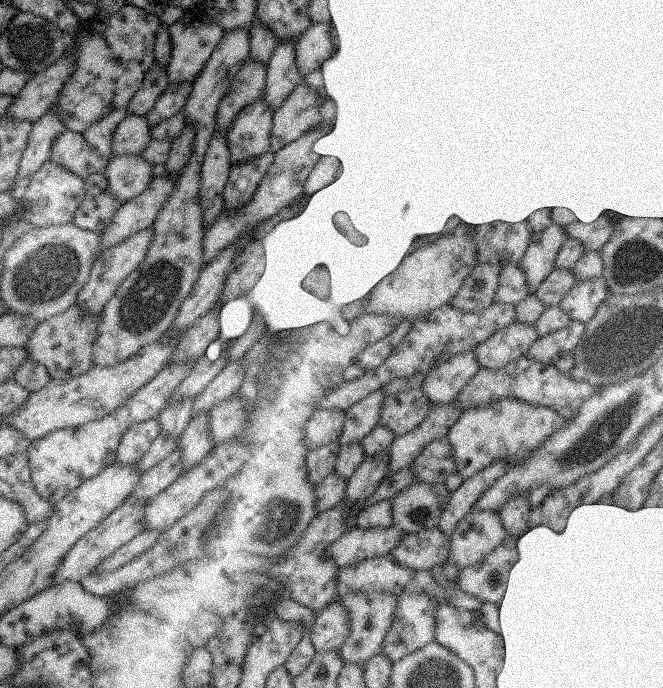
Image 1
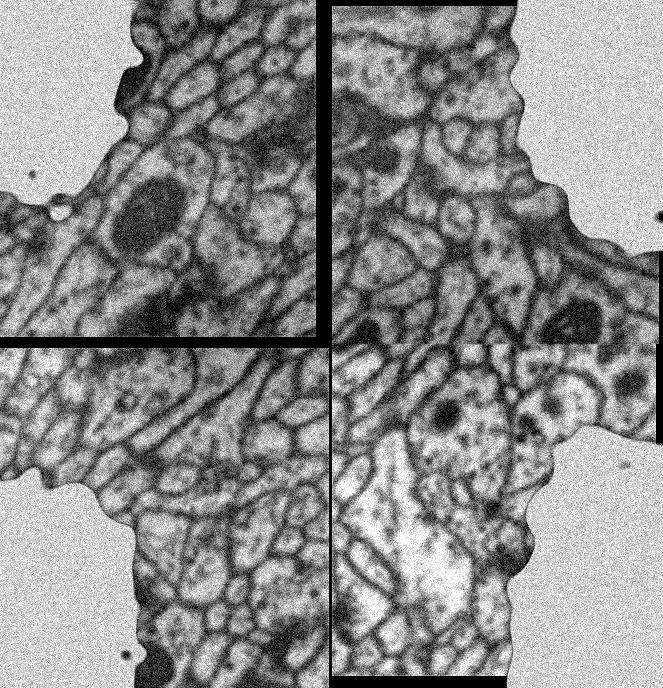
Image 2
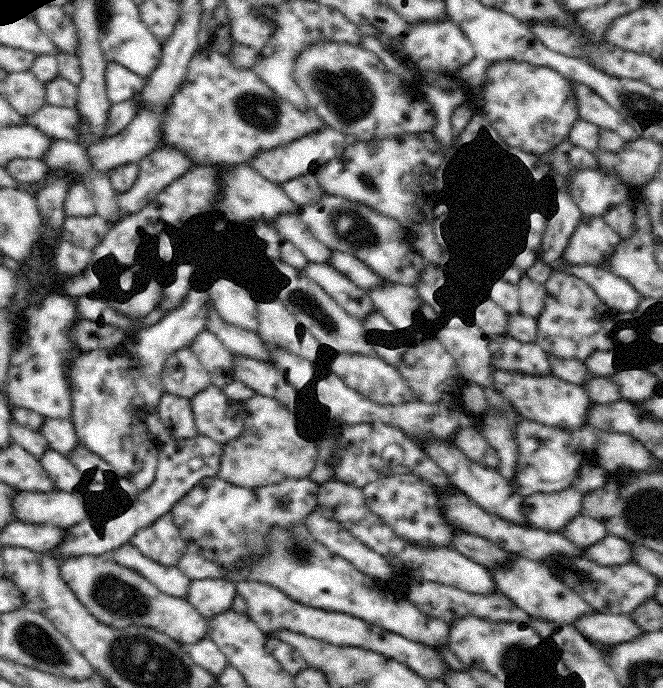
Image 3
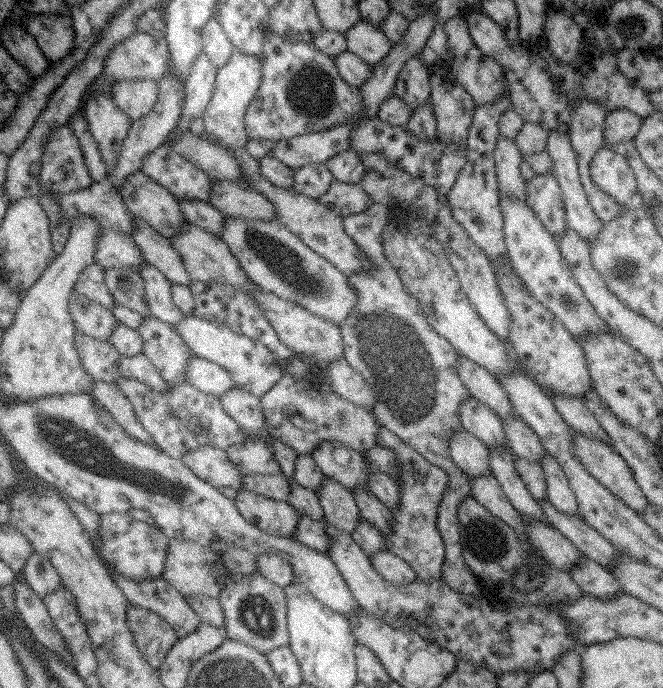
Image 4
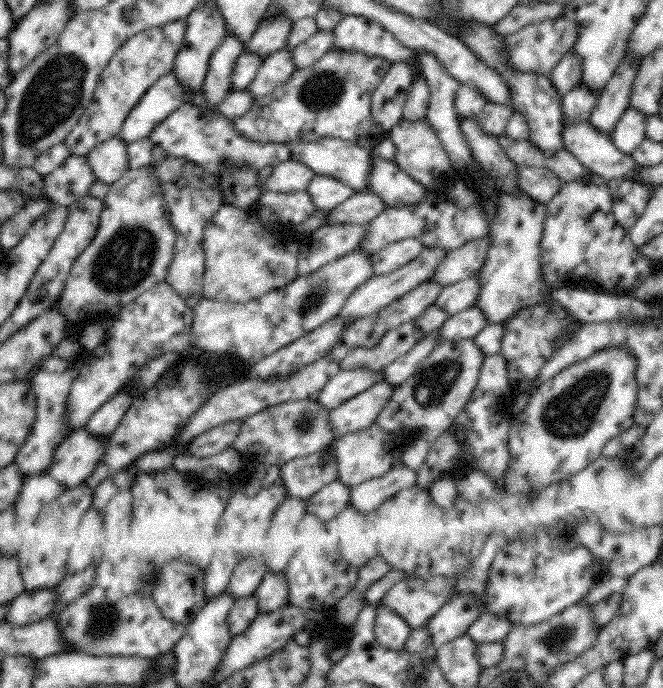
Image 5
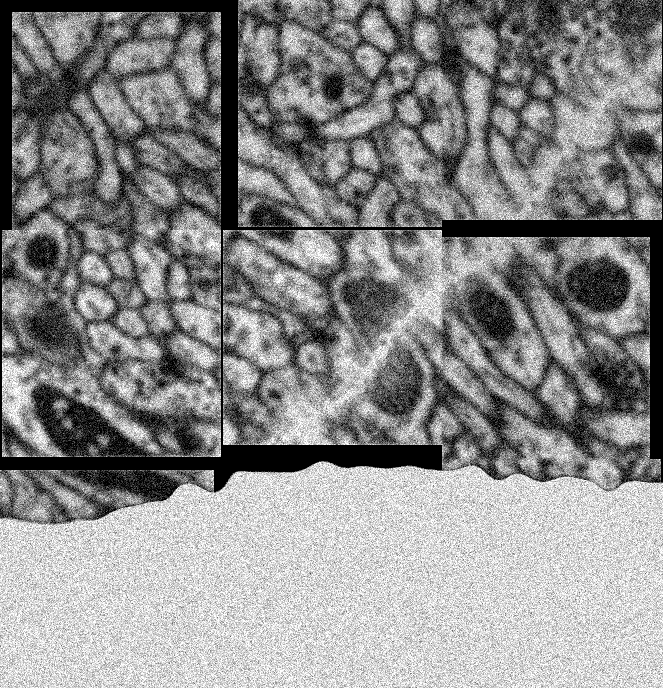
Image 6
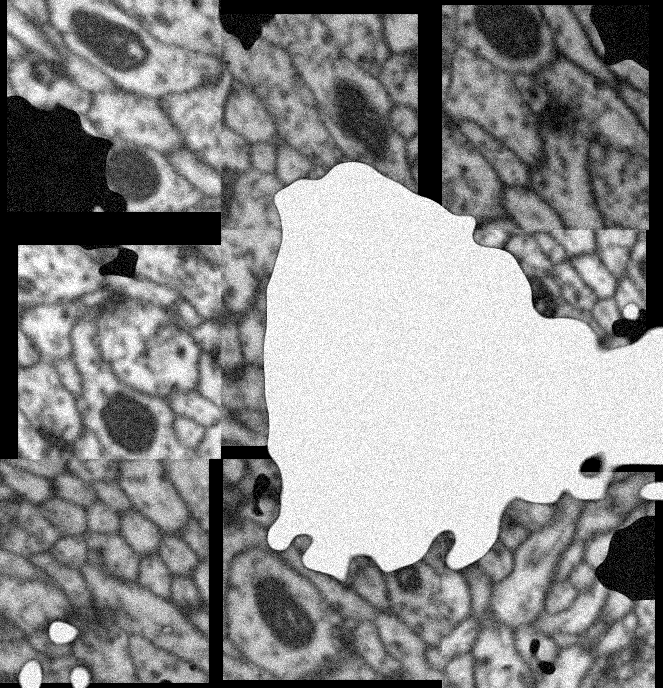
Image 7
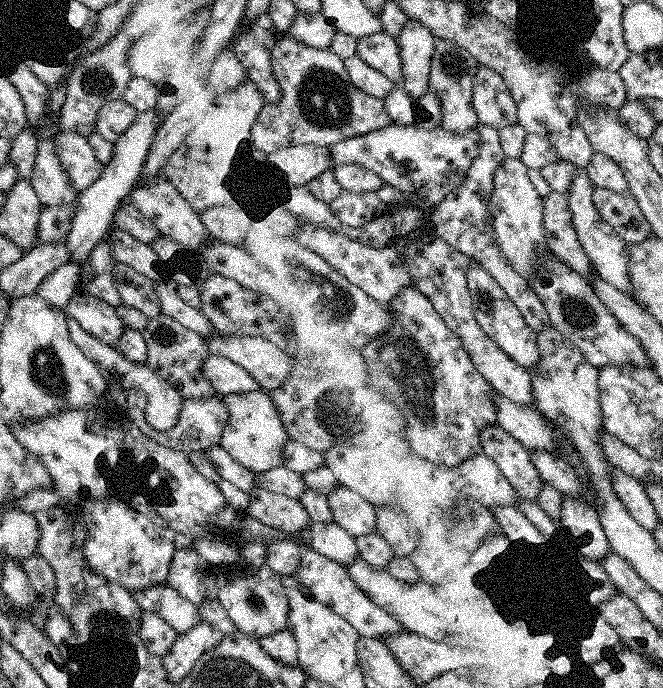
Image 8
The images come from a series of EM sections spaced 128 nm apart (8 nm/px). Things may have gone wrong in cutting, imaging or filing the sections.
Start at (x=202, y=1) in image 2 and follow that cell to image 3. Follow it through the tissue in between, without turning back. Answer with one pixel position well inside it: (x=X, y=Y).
(x=61, y=508)

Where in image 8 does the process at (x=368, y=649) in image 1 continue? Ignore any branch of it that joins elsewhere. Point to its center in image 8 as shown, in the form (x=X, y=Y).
(x=327, y=646)

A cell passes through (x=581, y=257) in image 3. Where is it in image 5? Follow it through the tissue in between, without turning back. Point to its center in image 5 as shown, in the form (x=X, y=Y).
(x=392, y=633)

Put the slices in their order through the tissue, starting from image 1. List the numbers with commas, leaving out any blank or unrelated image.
1, 6, 4, 8, 7, 5, 3, 2

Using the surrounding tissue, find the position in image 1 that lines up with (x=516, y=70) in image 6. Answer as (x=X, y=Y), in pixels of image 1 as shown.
(x=149, y=96)

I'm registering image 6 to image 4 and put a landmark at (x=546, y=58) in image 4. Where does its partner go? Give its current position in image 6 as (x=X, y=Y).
(x=553, y=40)

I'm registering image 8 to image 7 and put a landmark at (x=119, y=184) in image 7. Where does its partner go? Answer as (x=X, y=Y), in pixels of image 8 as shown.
(x=331, y=425)

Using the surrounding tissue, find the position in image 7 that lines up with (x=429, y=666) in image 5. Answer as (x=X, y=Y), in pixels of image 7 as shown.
(x=9, y=662)

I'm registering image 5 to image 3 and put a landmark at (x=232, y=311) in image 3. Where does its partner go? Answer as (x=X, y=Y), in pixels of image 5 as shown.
(x=376, y=255)

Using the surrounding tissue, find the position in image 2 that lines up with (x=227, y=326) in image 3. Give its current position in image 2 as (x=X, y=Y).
(x=369, y=251)

